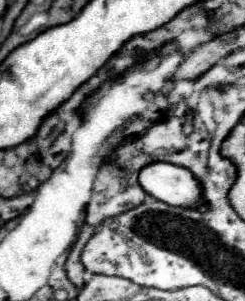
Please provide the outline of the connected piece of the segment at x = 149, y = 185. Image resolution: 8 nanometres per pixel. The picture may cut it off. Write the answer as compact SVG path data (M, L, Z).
M159 161L141 169L139 181L149 195L153 195L155 199L167 205L197 209L197 211L209 209L209 205L203 201L201 183L185 167Z

